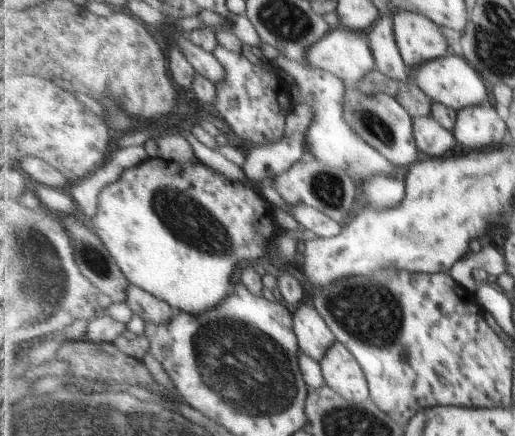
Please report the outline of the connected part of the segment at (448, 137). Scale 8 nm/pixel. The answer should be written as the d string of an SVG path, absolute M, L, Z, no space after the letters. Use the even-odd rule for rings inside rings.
M433 115L414 117L413 127L414 136L422 157L444 157L444 154L448 154L448 152L460 150L453 131L442 126Z

